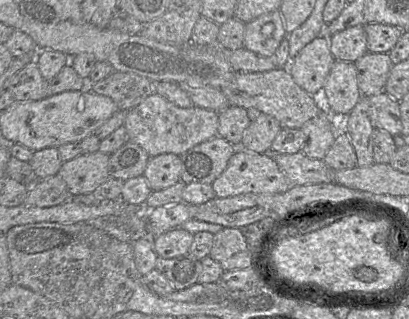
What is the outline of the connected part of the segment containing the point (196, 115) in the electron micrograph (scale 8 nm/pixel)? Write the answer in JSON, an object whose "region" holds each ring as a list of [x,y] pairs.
{"region":[[[153,93],[125,114],[124,127],[128,139],[144,149],[150,158],[160,154],[187,152],[194,146],[218,136],[218,112],[198,106],[180,108]]]}

